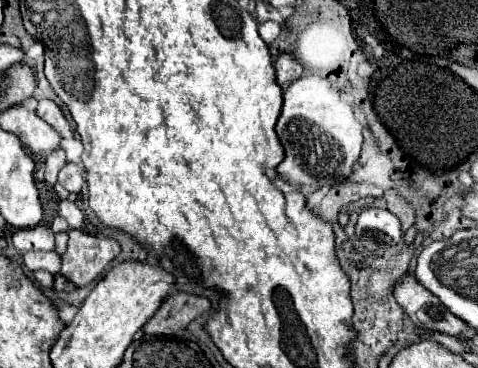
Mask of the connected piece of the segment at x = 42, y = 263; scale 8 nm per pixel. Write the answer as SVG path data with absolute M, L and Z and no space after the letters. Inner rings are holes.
M28 251L24 253L24 265L30 271L50 271L52 275L60 273L60 257L54 251Z

